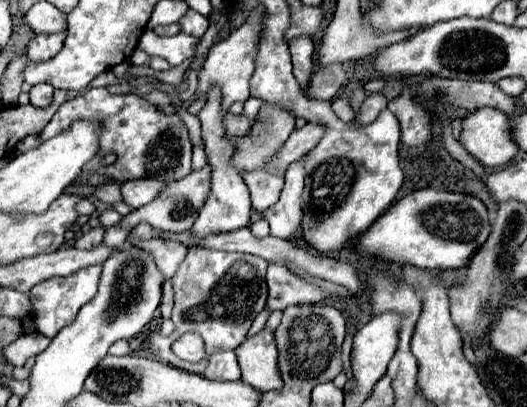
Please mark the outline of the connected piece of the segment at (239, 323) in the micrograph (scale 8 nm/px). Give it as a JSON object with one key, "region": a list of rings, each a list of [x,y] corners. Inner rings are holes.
{"region":[[[198,246],[190,248],[178,272],[172,278],[172,288],[174,288],[172,322],[176,328],[170,336],[162,336],[160,330],[154,330],[150,334],[150,350],[158,358],[176,368],[194,374],[204,374],[208,360],[204,360],[204,364],[184,362],[172,352],[170,348],[172,342],[180,338],[184,332],[196,332],[204,338],[206,358],[210,358],[218,350],[234,350],[236,346],[240,346],[246,340],[246,334],[252,326],[252,318],[256,318],[258,312],[266,308],[266,296],[268,296],[266,266],[268,262],[264,258],[252,254],[234,254]]]}

